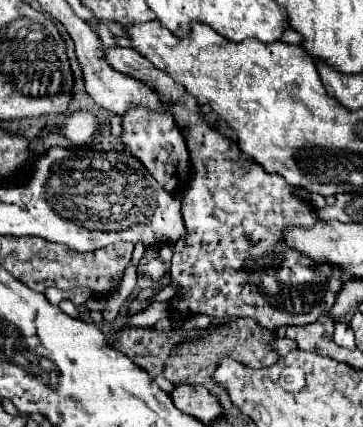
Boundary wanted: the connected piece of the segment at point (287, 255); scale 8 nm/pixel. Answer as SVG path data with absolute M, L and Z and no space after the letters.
M110 46L104 48L104 60L114 70L156 86L170 96L174 104L168 110L182 128L188 128L186 144L196 176L182 194L186 236L174 244L170 262L172 282L182 286L170 300L174 314L206 314L218 320L224 316L252 316L264 328L274 330L276 326L310 324L320 314L330 312L342 288L340 274L332 272L328 264L314 266L310 258L298 256L282 240L286 226L312 226L316 222L314 206L298 200L284 178L268 174L252 158L242 154L234 142L212 130L198 114L196 98L188 96L178 82L156 70L136 50Z

